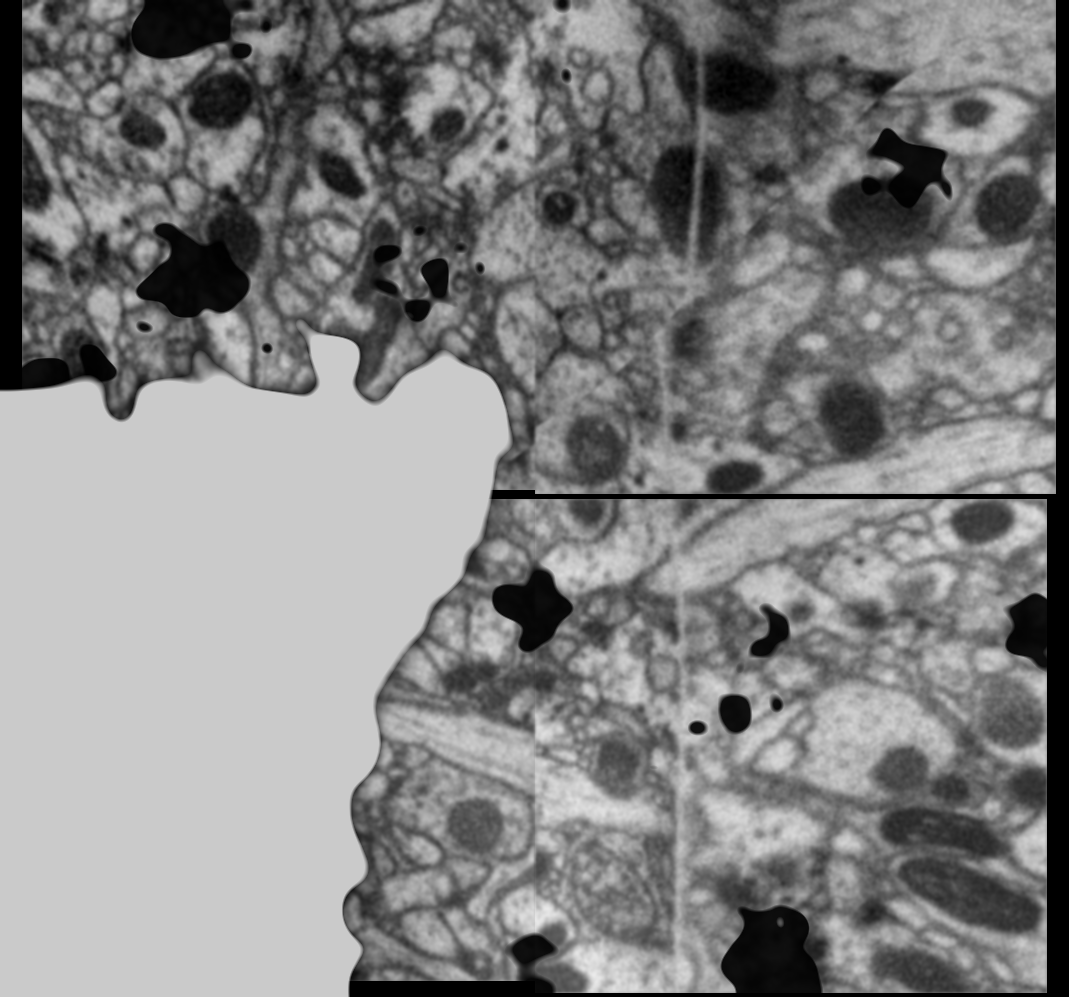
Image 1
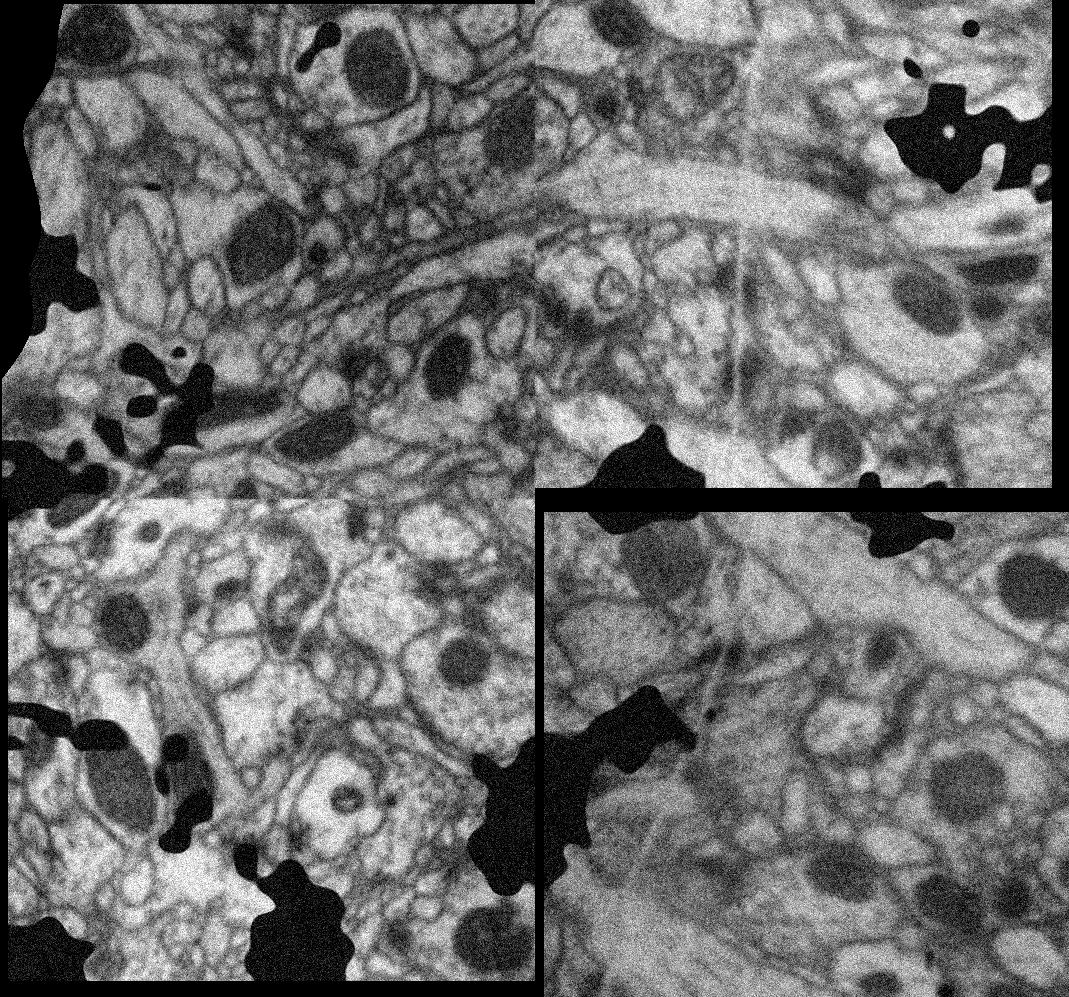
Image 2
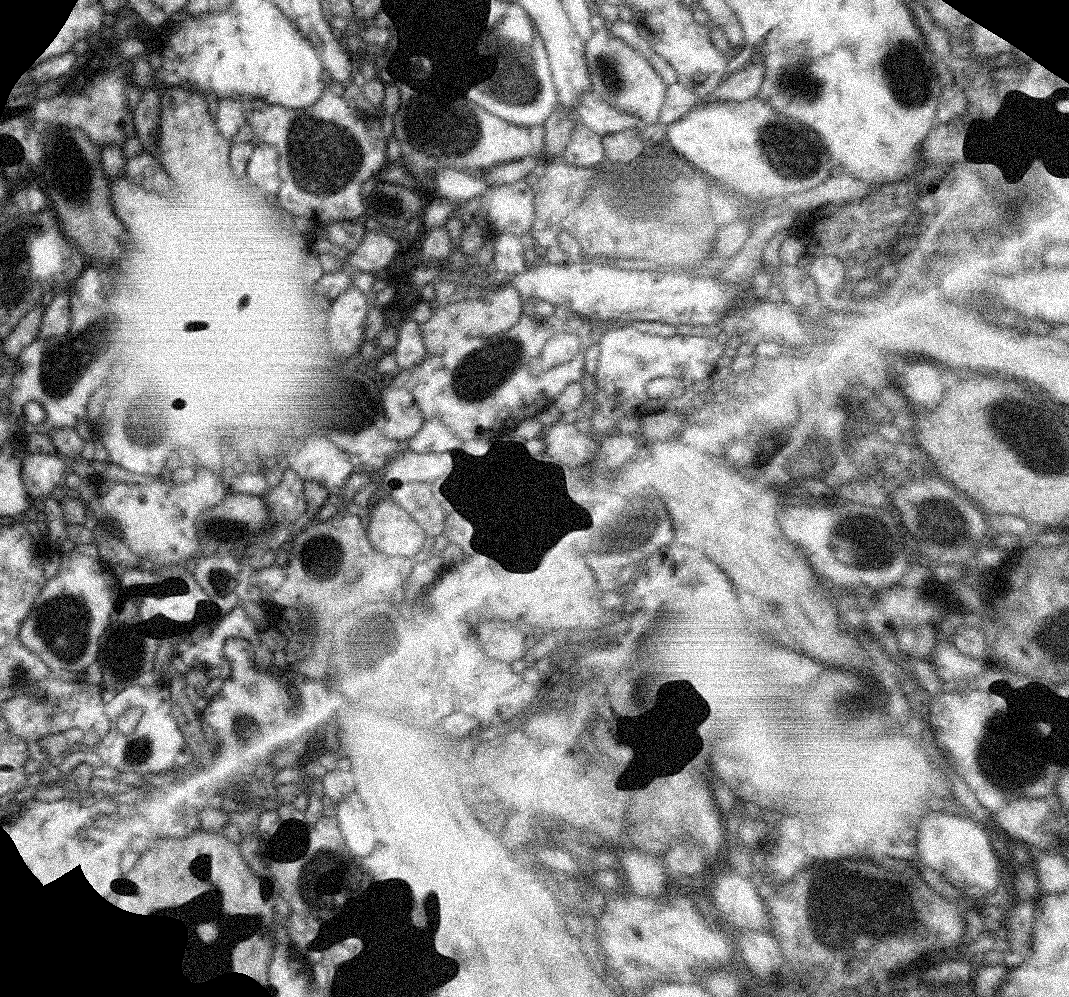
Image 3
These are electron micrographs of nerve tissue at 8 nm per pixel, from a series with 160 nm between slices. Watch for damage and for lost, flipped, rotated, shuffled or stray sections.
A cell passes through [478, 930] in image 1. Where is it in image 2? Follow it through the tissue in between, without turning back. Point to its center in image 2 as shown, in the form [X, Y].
[488, 56]

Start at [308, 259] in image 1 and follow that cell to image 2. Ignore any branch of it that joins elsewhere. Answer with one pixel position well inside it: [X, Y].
[237, 616]

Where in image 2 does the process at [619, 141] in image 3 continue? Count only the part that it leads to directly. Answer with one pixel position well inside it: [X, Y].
[502, 89]

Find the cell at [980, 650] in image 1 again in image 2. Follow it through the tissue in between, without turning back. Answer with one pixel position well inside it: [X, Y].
[1045, 426]

